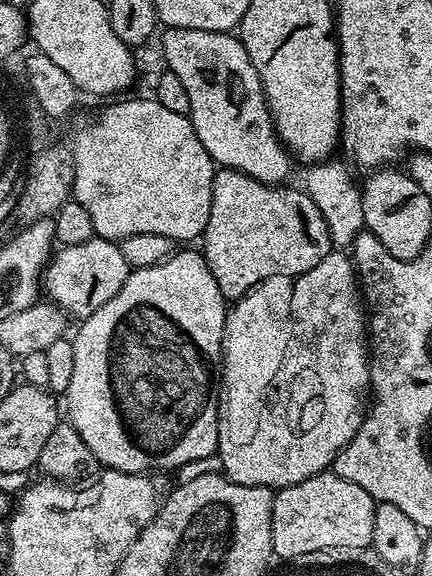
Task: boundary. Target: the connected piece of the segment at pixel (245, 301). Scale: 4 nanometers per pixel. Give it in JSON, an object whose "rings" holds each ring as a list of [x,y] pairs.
{"rings":[[[338,249],[331,250],[330,254],[324,257],[324,261],[320,261],[320,265],[312,265],[312,269],[308,269],[308,273],[300,273],[299,275],[277,275],[276,277],[268,277],[264,282],[257,283],[247,295],[237,300],[226,312],[226,328],[222,334],[222,365],[220,368],[220,386],[218,388],[218,449],[216,454],[223,459],[223,469],[221,474],[231,479],[233,483],[240,485],[256,485],[257,487],[268,487],[271,489],[281,489],[283,487],[291,487],[300,481],[308,481],[308,477],[323,474],[333,464],[338,454],[348,445],[348,441],[352,441],[352,437],[356,437],[356,433],[362,424],[364,414],[364,403],[362,407],[362,398],[367,398],[368,388],[370,385],[370,360],[368,358],[368,315],[364,310],[364,299],[360,294],[360,284],[357,274],[354,270],[354,261],[349,254],[341,255]]]}

